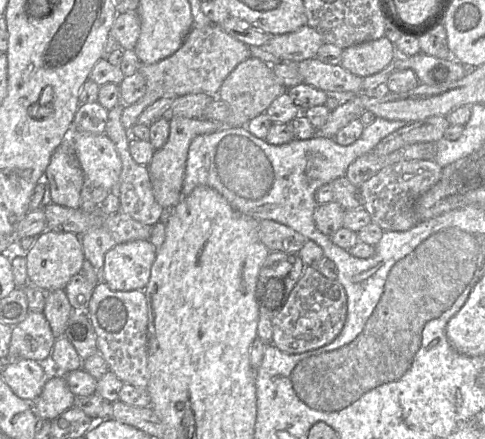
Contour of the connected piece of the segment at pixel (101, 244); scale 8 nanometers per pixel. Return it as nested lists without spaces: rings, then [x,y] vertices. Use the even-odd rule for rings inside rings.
[[[97,227],[81,235],[85,260],[98,272],[104,265],[106,253],[117,243],[106,227]]]

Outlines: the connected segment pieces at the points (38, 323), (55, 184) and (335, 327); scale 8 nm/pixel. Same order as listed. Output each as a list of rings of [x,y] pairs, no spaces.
[[[29,311],[22,322],[12,327],[6,362],[31,359],[50,364],[55,339],[45,315]]]
[[[65,141],[53,152],[44,177],[54,204],[80,208],[80,192],[86,179],[75,152],[65,147]]]
[[[305,266],[286,303],[272,318],[272,344],[289,354],[299,354],[331,343],[341,332],[347,316],[347,296],[337,279],[329,279],[313,266]]]

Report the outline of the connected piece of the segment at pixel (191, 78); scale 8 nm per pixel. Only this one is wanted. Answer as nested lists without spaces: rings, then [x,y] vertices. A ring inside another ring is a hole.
[[[219,25],[192,27],[180,48],[157,63],[142,64],[138,71],[146,80],[146,93],[134,104],[124,106],[121,115],[123,127],[130,129],[137,123],[144,109],[160,98],[177,98],[186,94],[205,93],[217,97],[228,74],[243,60],[251,57],[249,46],[226,33]]]

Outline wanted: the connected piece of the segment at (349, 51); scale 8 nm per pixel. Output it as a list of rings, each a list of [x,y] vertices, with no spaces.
[[[385,36],[343,49],[340,65],[361,78],[371,76],[395,58],[395,46]]]

